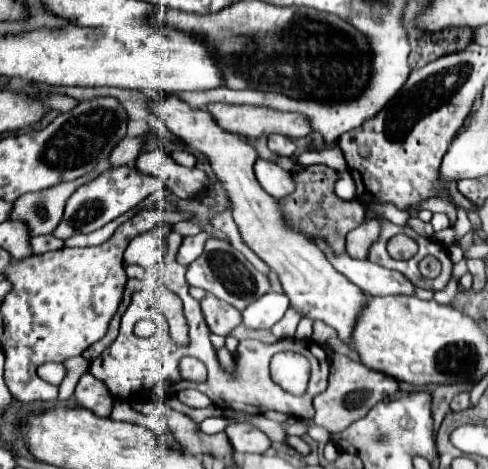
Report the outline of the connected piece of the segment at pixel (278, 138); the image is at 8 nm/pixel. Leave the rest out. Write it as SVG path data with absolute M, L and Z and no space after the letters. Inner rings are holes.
M268 135L268 147L278 155L294 155L296 151L294 141L284 135Z

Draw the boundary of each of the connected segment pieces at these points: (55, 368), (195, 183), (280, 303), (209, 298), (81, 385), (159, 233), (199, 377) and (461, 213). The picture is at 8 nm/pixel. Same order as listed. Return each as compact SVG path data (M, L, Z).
M44 363L38 367L38 375L40 375L40 379L44 379L52 385L60 385L64 379L64 365L62 363Z
M152 149L152 151L142 151L136 159L136 169L146 173L146 175L156 175L162 179L162 183L178 197L188 199L196 197L204 187L206 187L206 175L198 167L188 169L172 161L164 151Z
M266 293L242 311L242 325L248 329L272 329L286 313L290 301L284 293Z
M206 295L200 305L206 325L212 333L226 337L236 325L240 325L240 311L230 307L226 301L216 299L214 295Z
M90 373L80 377L74 391L74 399L80 407L86 407L100 417L108 417L112 411L110 391L106 391L106 385L100 379L94 379L94 375Z
M158 223L154 229L134 237L130 241L128 249L124 251L126 263L136 263L140 267L150 267L162 261L162 255L166 251L166 237L172 231L170 223Z
M184 357L180 361L180 373L184 379L190 379L190 381L204 381L206 379L206 367L194 357Z
M457 207L457 221L453 227L456 231L456 243L454 245L459 245L460 240L472 231L472 225L468 219L467 212L461 207Z

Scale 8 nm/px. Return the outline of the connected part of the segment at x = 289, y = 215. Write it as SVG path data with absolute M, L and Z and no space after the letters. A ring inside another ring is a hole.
M312 165L306 167L298 173L292 173L292 179L296 183L296 191L284 199L284 219L286 223L298 231L306 233L308 239L324 239L326 245L336 253L344 253L344 237L350 229L358 227L364 221L366 209L356 203L356 201L342 201L334 193L334 183L336 183L336 173L324 165ZM336 227L336 233L334 233Z

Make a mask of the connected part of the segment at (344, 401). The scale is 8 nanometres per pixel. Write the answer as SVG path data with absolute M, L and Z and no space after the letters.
M332 355L330 363L330 381L328 389L322 395L314 397L314 423L324 427L328 433L338 433L350 423L362 419L378 401L394 397L398 391L398 381L364 367L362 363L352 361L346 355Z

